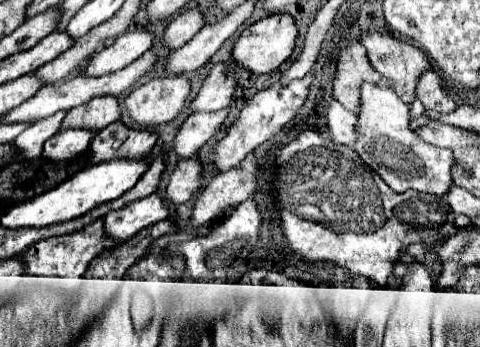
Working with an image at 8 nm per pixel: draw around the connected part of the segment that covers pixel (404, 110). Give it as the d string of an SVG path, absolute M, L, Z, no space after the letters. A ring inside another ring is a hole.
M374 83L360 85L360 111L356 123L356 147L360 159L374 169L390 189L404 193L408 189L432 195L446 195L452 187L452 153L450 149L432 147L408 129L408 105L394 97L392 89L382 89Z

